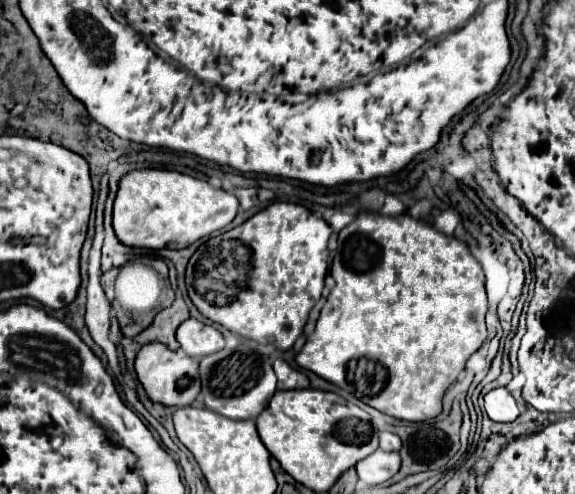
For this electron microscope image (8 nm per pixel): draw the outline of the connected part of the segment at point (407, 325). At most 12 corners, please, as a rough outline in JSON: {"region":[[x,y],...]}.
{"region":[[410,214],[338,232],[296,364],[398,420],[488,336],[484,270]]}

